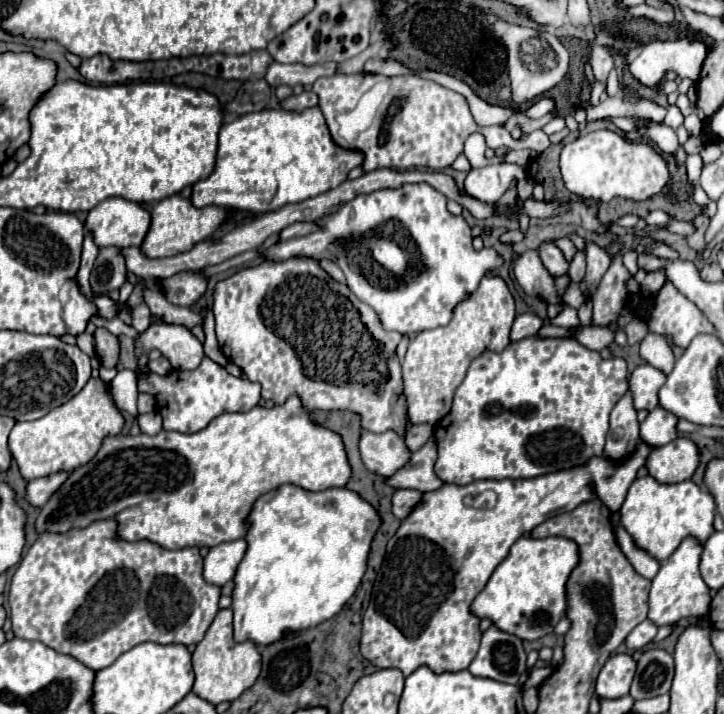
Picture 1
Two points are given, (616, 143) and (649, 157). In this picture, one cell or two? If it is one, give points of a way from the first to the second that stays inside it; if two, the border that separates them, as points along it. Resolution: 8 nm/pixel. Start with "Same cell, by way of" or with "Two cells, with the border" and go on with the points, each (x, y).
Same cell, by way of (632, 154)

